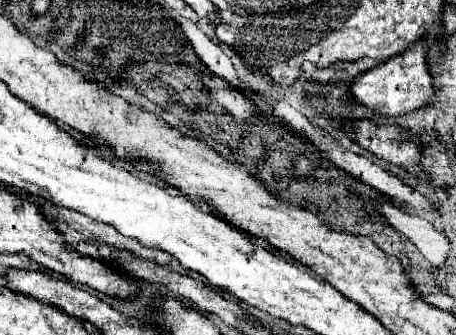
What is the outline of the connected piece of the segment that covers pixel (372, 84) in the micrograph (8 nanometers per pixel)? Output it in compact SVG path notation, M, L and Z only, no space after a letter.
M417 41L401 55L395 55L393 59L365 71L361 77L353 81L351 95L355 97L357 103L371 107L377 115L385 117L399 117L429 105L435 95L435 85L433 85L433 75L429 73L425 43Z

